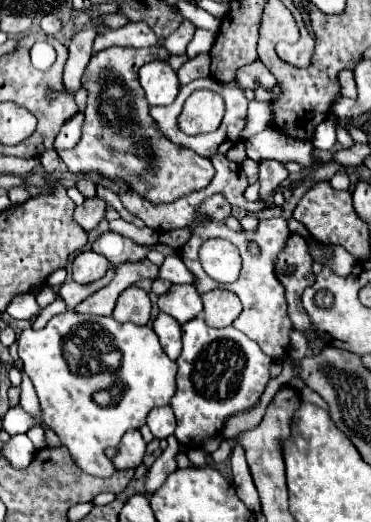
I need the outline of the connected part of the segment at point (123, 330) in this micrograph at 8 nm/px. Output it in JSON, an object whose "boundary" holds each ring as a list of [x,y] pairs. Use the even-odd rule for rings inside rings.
{"boundary":[[[68,310],[68,312],[64,312],[64,314],[58,314],[58,316],[54,316],[44,328],[40,328],[40,330],[34,330],[34,328],[26,328],[22,334],[20,334],[20,338],[18,338],[18,354],[20,354],[20,360],[22,360],[22,364],[24,364],[24,372],[28,374],[28,378],[32,380],[32,384],[34,384],[34,388],[36,388],[36,394],[38,394],[38,398],[40,398],[40,408],[42,408],[42,414],[44,414],[44,424],[46,426],[50,426],[58,436],[60,436],[60,442],[70,450],[70,456],[72,456],[72,460],[74,460],[74,464],[78,464],[80,466],[80,470],[84,470],[86,474],[92,474],[92,476],[100,476],[100,478],[108,478],[108,476],[112,476],[112,472],[116,470],[114,468],[114,464],[110,462],[110,460],[106,460],[106,448],[112,448],[112,446],[118,446],[118,442],[120,442],[120,438],[122,438],[122,434],[126,432],[126,430],[130,430],[130,428],[140,428],[144,422],[146,422],[146,414],[152,410],[152,408],[156,408],[156,406],[166,406],[168,402],[170,402],[170,398],[174,396],[174,392],[176,392],[176,382],[174,382],[174,378],[176,378],[176,362],[172,362],[168,356],[166,356],[166,352],[162,350],[162,346],[160,346],[160,340],[158,340],[158,336],[154,334],[154,330],[150,328],[150,326],[136,326],[136,324],[120,324],[120,322],[116,322],[114,318],[102,318],[102,316],[92,316],[92,314],[76,314],[76,312],[72,312],[72,310]],[[64,350],[70,350],[70,362],[66,360],[66,356],[64,356]],[[108,350],[116,350],[116,352],[120,352],[120,360],[118,360],[118,364],[112,364],[112,366],[108,366],[108,364],[104,364],[102,362],[102,352],[108,352]]]}

